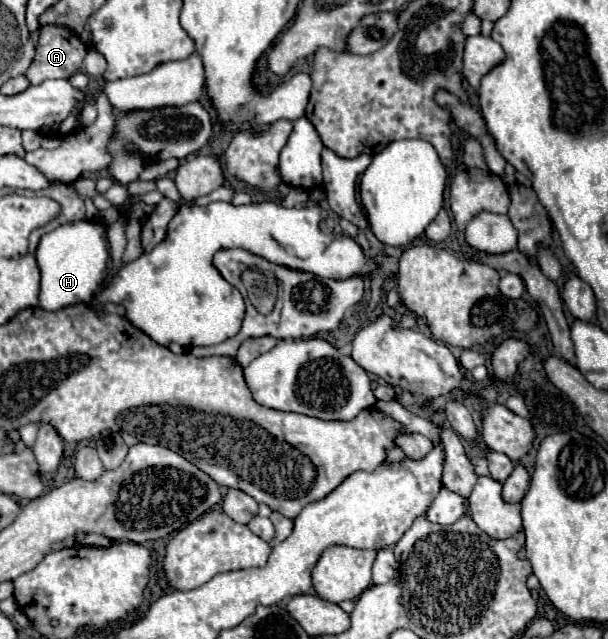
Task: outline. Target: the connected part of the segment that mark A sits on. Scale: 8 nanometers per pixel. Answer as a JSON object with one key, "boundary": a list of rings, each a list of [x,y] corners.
{"boundary":[[[42,26],[34,62],[26,78],[30,84],[40,84],[48,78],[70,78],[80,70],[88,48],[84,42],[62,26]]]}

